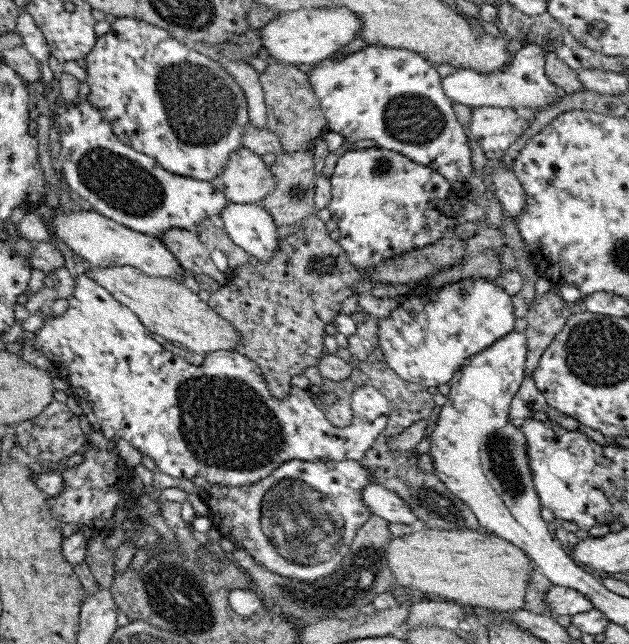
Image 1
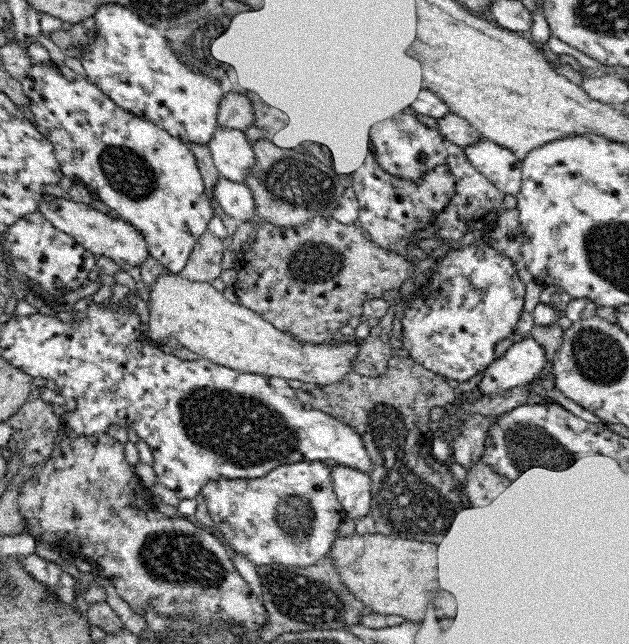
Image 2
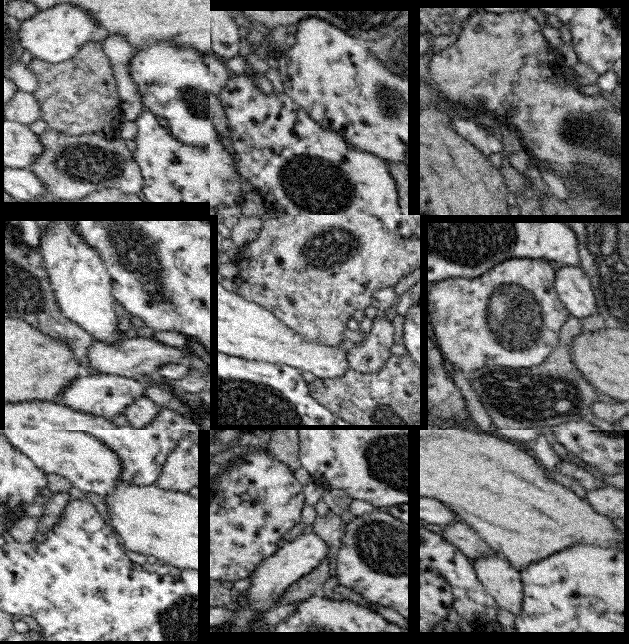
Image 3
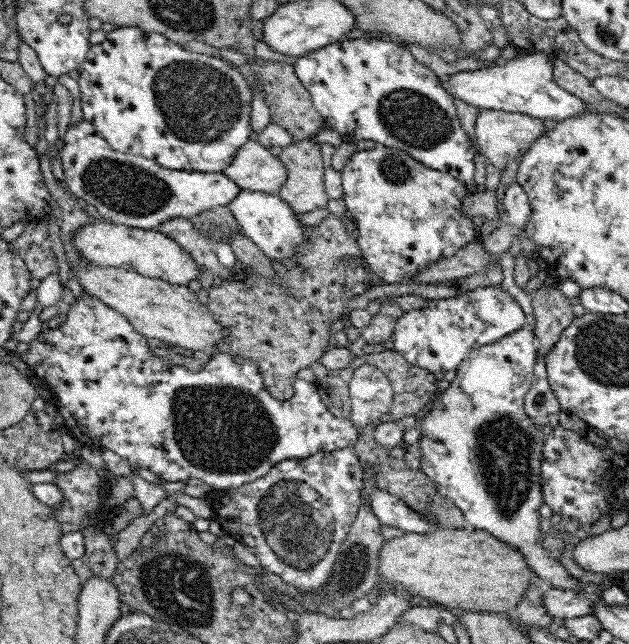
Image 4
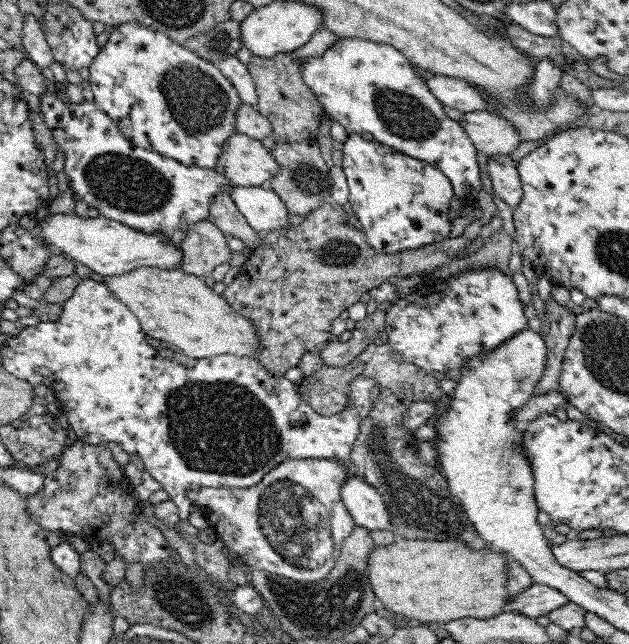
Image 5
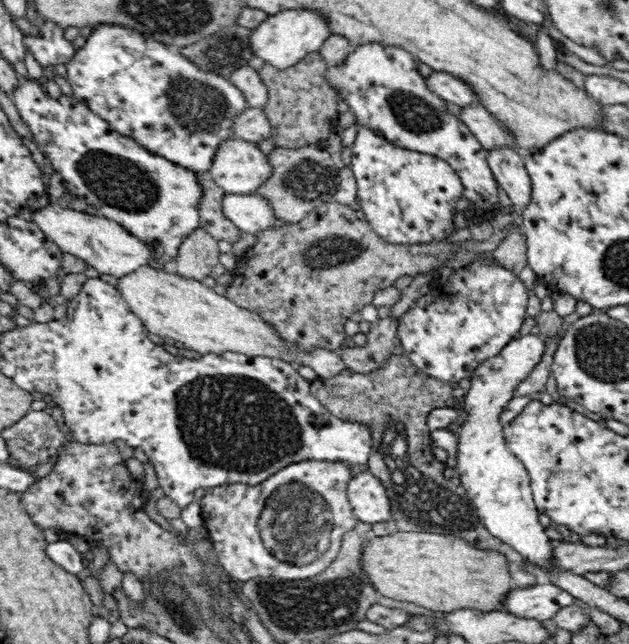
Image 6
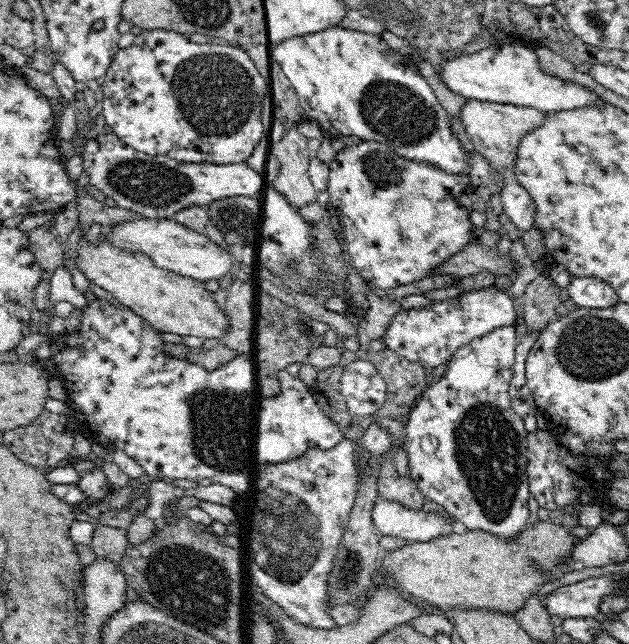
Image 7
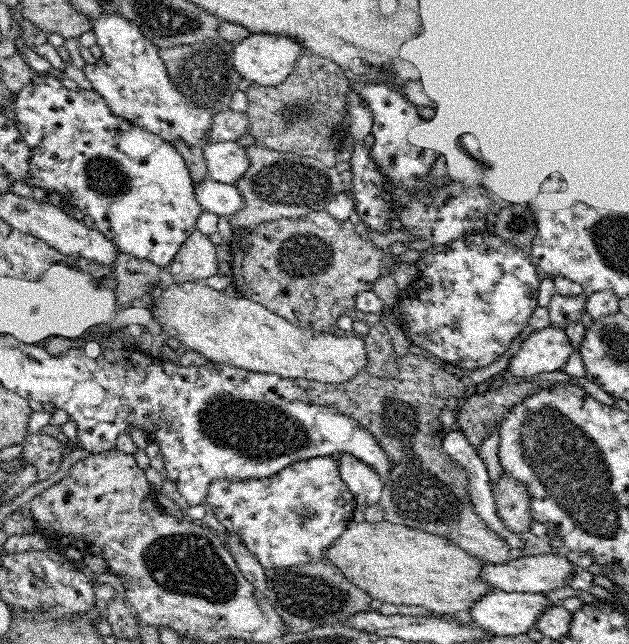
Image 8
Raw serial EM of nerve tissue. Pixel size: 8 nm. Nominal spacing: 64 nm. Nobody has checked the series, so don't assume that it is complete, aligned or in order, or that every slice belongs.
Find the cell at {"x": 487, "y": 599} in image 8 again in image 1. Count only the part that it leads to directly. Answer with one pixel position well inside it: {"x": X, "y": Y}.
{"x": 562, "y": 601}

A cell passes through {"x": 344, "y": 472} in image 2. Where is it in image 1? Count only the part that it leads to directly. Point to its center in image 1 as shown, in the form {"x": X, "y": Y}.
{"x": 382, "y": 502}

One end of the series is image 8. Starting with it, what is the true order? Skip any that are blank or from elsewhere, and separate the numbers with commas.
8, 2, 3, 6, 5, 1, 4, 7

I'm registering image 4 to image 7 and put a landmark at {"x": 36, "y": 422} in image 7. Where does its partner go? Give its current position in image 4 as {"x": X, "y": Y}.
{"x": 22, "y": 420}

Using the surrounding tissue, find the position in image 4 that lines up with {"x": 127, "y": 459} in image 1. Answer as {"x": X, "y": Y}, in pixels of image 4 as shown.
{"x": 116, "y": 466}

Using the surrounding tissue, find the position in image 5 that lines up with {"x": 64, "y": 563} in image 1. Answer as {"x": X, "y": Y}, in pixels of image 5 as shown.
{"x": 58, "y": 567}

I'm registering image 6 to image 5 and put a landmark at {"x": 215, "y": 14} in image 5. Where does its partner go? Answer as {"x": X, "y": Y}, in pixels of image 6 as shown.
{"x": 226, "y": 20}

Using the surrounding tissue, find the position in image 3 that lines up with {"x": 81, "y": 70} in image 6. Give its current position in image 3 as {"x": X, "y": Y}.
{"x": 292, "y": 68}

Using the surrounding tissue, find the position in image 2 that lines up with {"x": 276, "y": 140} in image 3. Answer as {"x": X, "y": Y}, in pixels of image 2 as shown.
{"x": 87, "y": 130}

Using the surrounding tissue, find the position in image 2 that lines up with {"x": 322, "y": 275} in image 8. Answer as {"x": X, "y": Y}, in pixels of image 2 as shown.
{"x": 328, "y": 282}

